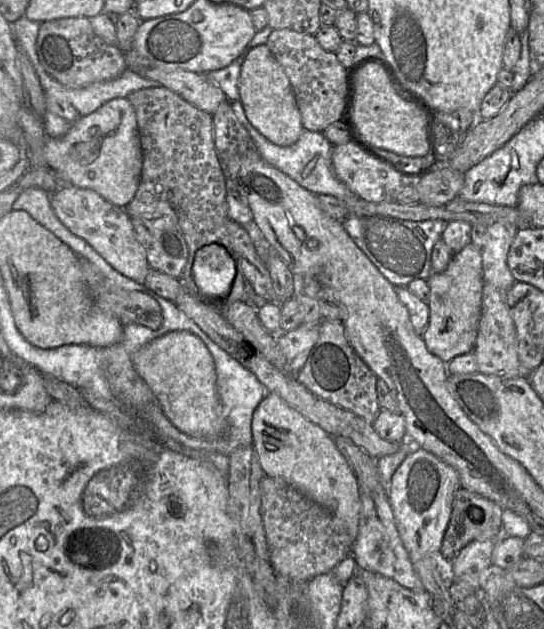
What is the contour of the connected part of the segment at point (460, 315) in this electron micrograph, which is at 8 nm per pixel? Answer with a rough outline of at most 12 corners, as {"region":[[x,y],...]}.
{"region":[[469,243],[427,282],[422,339],[447,364],[473,352],[483,291]]}

